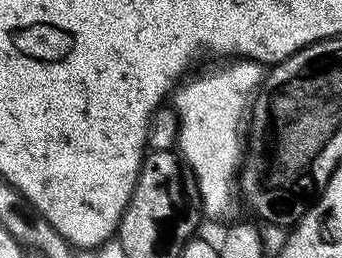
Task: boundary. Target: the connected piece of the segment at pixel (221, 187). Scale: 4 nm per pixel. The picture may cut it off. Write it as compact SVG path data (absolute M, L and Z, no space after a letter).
M237 59L228 63L231 64L219 68L218 71L209 71L190 83L182 82L171 99L171 104L173 103L174 109L177 110L177 143L181 146L180 158L197 182L200 210L205 210L213 219L223 218L233 207L233 190L234 193L238 190L239 172L243 166L241 126L245 123L249 102L252 101L253 94L258 94L263 80L262 64L248 59Z

